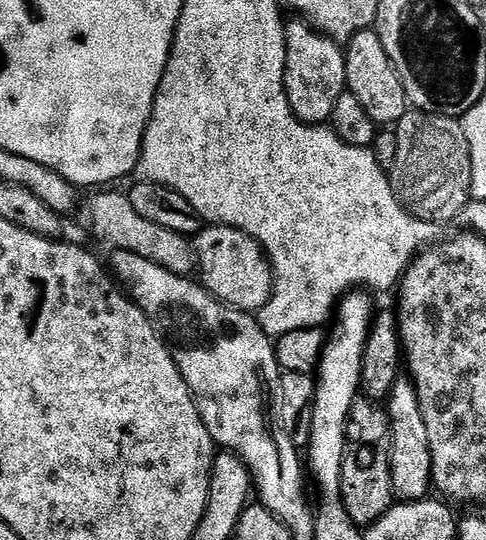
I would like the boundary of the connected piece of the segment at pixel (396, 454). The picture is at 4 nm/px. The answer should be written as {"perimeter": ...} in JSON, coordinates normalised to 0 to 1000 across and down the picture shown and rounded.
{"perimeter":[[[825,693],[811,707],[794,743],[794,761],[807,798],[802,878],[813,924],[823,930],[874,924],[891,902],[885,822],[877,811],[877,781],[868,781],[868,752],[860,744],[858,722],[837,694]]]}

